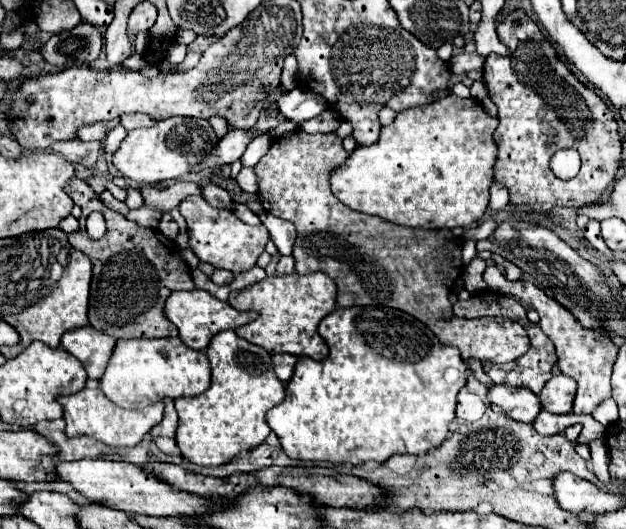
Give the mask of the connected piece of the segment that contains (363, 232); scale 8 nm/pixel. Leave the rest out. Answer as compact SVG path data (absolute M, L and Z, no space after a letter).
M295 131L291 137L275 139L269 153L261 157L255 165L255 173L259 177L259 201L267 213L293 221L297 227L297 241L293 245L295 271L305 275L313 271L323 271L337 285L337 305L353 307L353 305L387 305L417 317L425 323L441 343L457 347L461 351L463 361L477 359L481 363L509 363L521 357L529 349L529 337L525 329L511 319L505 317L479 317L479 319L459 319L451 311L449 291L455 279L463 273L461 263L461 239L453 237L449 231L427 231L403 227L381 217L365 215L349 209L331 191L329 177L333 169L341 165L349 155L341 145L341 139L335 135L307 135L303 131Z

